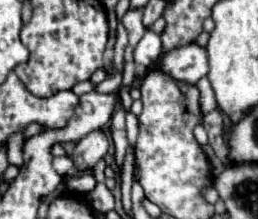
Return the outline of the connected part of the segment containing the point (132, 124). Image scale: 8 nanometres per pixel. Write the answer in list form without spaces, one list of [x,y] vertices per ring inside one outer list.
[[[132,111],[126,113],[126,135],[128,135],[128,145],[136,147],[136,129],[138,129],[138,121],[136,115]]]

